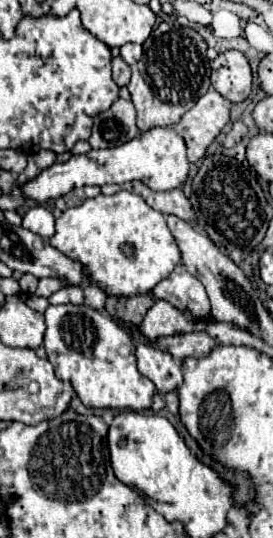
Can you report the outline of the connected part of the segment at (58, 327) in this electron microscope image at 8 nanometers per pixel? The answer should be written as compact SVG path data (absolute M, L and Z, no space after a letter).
M49 305L43 347L61 381L69 381L85 407L143 411L153 403L155 385L137 371L129 335L109 317L89 305Z

